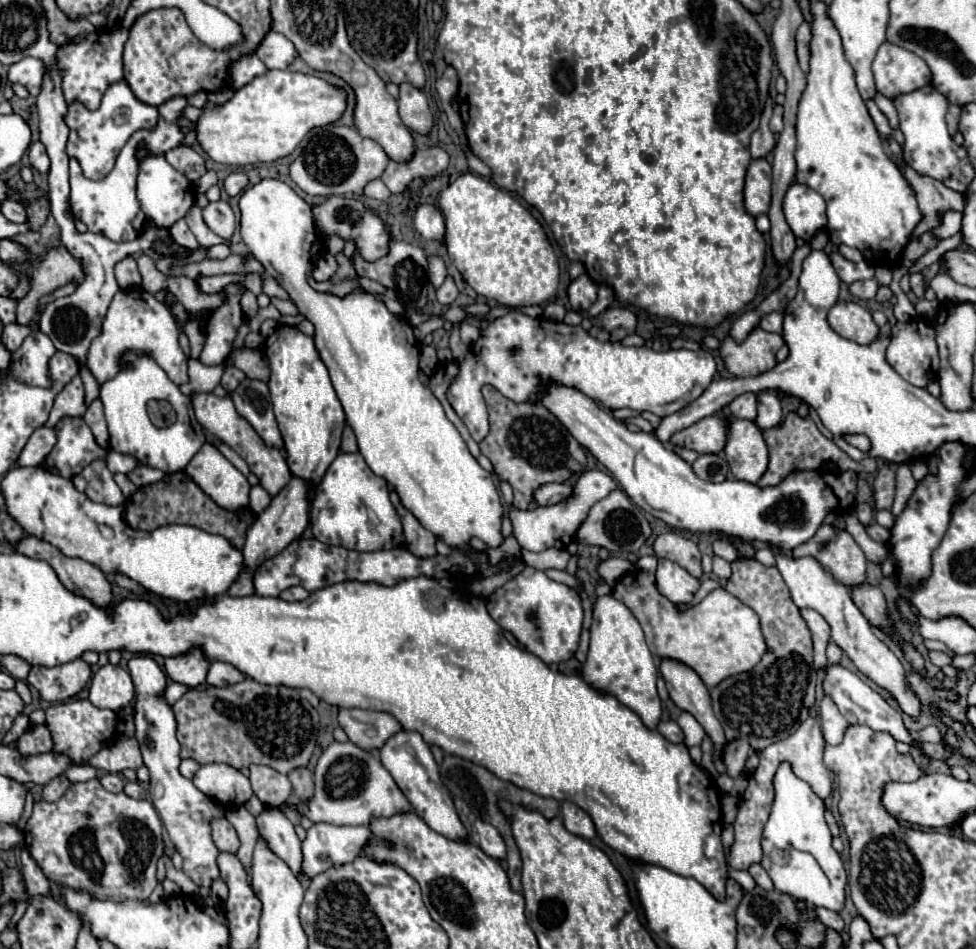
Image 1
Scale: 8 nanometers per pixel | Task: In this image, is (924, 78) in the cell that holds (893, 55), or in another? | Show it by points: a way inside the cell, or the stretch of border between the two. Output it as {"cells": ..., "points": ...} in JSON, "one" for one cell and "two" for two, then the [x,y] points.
{"cells":"one","points":[[910,66]]}

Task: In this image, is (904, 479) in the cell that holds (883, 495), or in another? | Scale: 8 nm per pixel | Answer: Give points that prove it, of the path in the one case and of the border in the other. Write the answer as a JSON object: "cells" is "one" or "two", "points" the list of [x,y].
{"cells":"two","points":[[890,510],[891,504],[893,503],[895,497],[895,474],[896,469],[899,467],[899,464]]}

